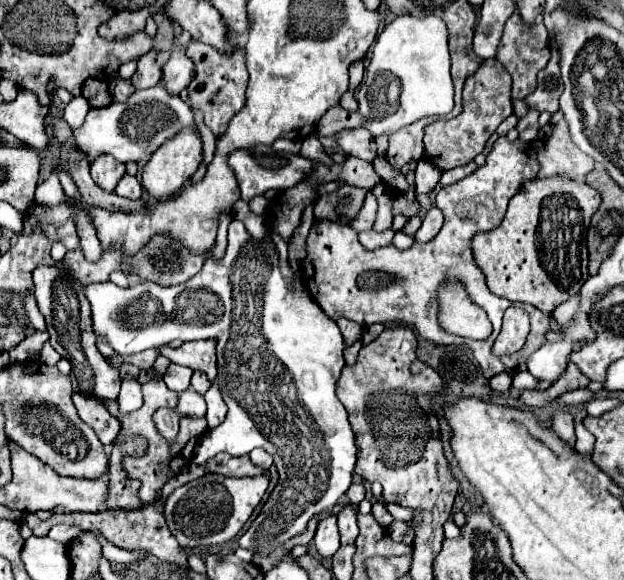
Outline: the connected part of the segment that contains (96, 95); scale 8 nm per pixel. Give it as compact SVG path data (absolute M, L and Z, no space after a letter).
M88 79L82 85L82 97L86 97L92 107L104 107L112 101L112 97L108 93L108 83L100 81L100 79Z

